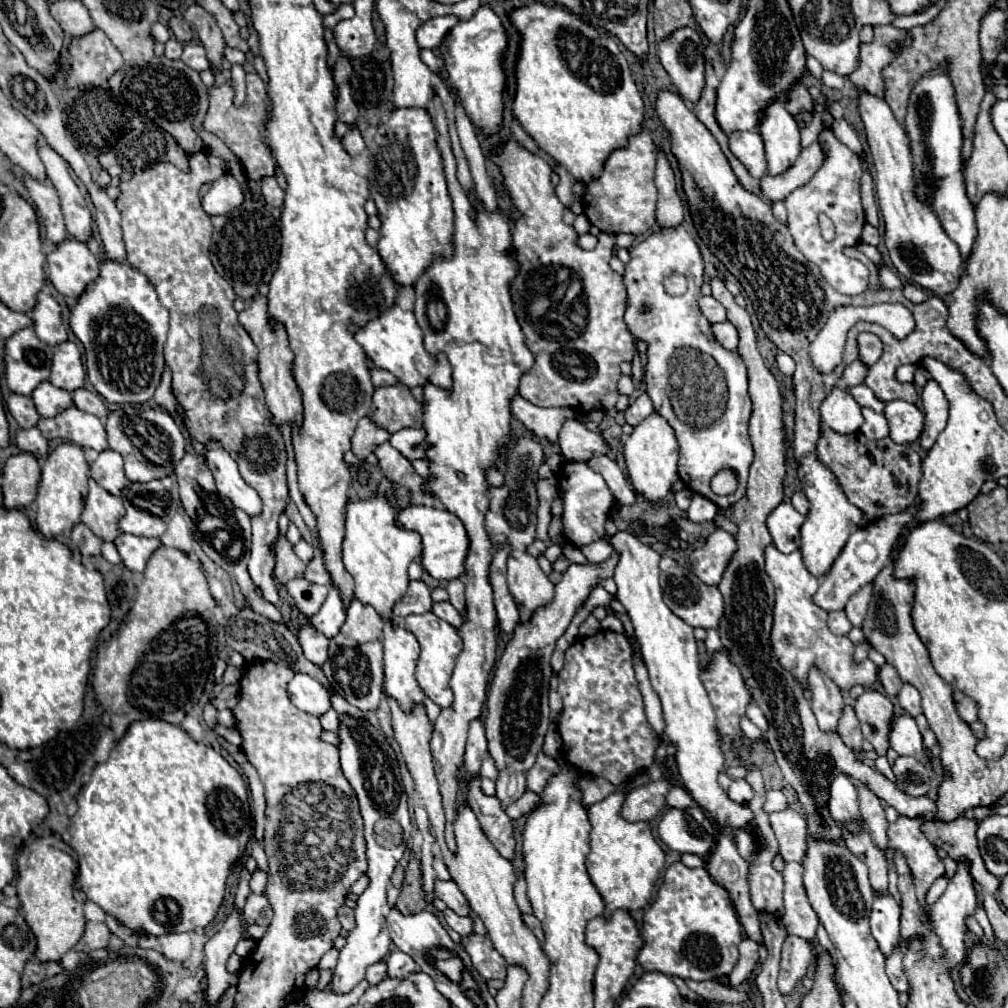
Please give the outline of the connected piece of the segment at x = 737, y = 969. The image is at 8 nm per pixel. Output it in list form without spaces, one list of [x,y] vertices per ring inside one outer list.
[[[744,938],[738,948],[740,948],[740,958],[738,958],[738,964],[734,966],[734,970],[730,974],[732,986],[738,986],[744,980],[748,980],[748,976],[752,974],[756,962],[758,962],[758,944],[754,940]]]

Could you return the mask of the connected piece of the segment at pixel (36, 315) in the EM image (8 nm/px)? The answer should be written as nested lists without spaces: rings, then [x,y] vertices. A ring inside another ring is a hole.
[[[40,292],[38,304],[30,312],[30,316],[34,320],[34,330],[36,330],[38,338],[42,342],[46,342],[48,346],[54,348],[54,346],[58,346],[58,342],[68,340],[66,328],[62,326],[62,308],[52,296]]]

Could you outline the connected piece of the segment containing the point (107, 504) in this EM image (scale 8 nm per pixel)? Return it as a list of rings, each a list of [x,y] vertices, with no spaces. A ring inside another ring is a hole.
[[[90,478],[90,492],[86,496],[84,512],[82,512],[82,522],[102,540],[114,542],[118,538],[120,528],[118,528],[118,518],[122,518],[122,500],[118,496],[112,496],[104,488],[100,488],[92,478]]]

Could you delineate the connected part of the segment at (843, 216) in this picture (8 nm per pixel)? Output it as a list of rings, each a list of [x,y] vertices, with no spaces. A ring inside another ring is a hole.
[[[830,128],[822,130],[818,140],[824,146],[826,160],[820,166],[820,170],[810,178],[808,184],[800,186],[798,190],[786,196],[784,204],[788,210],[788,228],[796,240],[798,250],[820,268],[822,276],[836,292],[846,296],[858,296],[868,288],[868,268],[862,262],[848,258],[842,250],[844,246],[854,246],[860,242],[862,226],[866,224],[866,216],[860,204],[860,176],[862,176],[860,158],[848,146],[844,146],[832,134]],[[818,214],[826,214],[834,222],[836,238],[832,242],[826,242],[820,236]]]

